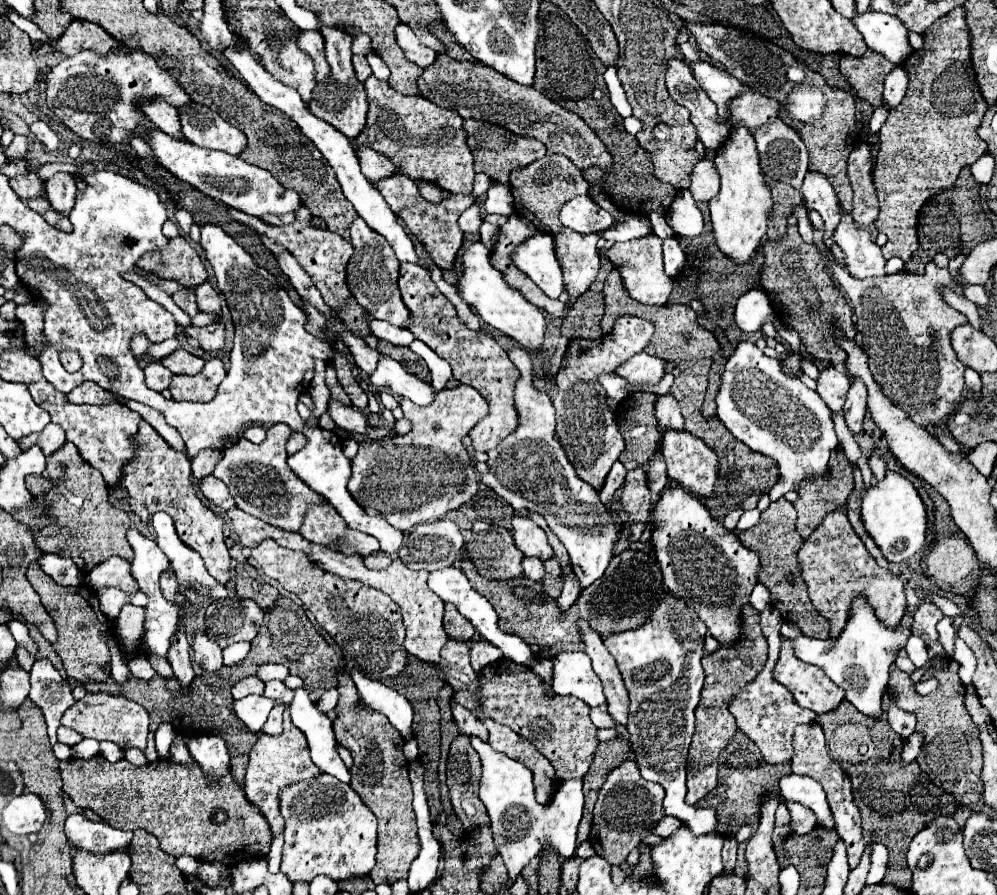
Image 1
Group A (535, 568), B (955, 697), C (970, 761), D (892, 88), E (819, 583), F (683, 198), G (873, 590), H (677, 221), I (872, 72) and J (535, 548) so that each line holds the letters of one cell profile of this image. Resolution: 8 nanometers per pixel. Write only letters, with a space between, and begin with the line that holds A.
A
B C
D
E G
F H
I
J

